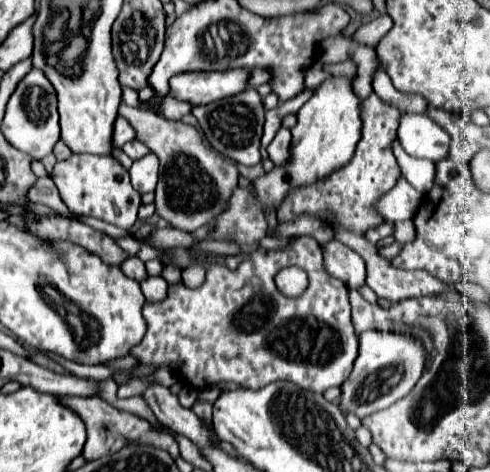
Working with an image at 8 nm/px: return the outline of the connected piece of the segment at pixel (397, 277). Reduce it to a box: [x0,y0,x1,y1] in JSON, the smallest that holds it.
[335,227,455,303]

